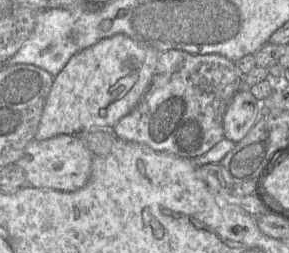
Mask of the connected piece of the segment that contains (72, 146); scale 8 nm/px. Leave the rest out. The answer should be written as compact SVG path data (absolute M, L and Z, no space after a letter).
M60 134L46 140L32 139L16 162L24 171L27 185L73 192L83 187L91 175L93 154L77 135Z

